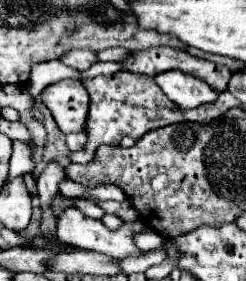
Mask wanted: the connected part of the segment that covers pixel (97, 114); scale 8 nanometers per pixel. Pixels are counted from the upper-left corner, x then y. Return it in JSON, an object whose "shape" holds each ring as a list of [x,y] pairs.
{"shape":[[[115,72],[111,76],[97,76],[83,82],[85,90],[89,92],[89,114],[85,122],[87,132],[87,144],[85,148],[71,152],[71,162],[87,164],[91,162],[95,150],[101,144],[117,146],[123,136],[131,136],[133,140],[139,140],[149,130],[177,124],[177,122],[193,122],[193,110],[177,108],[163,92],[157,88],[155,80],[151,76],[137,76],[133,72]]]}

